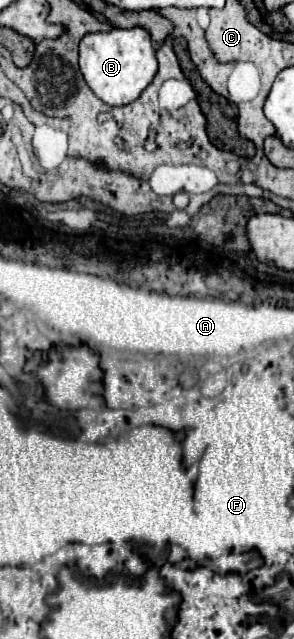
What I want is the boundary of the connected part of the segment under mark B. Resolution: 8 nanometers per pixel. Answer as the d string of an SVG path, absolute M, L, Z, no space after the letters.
M112 29L108 33L90 33L80 41L80 71L88 87L106 105L128 105L140 97L140 93L152 83L158 61L154 43L146 29Z

